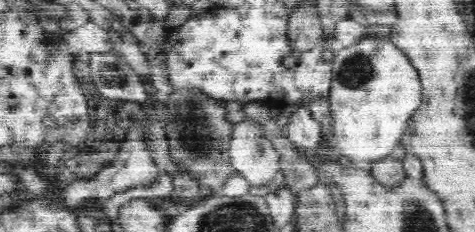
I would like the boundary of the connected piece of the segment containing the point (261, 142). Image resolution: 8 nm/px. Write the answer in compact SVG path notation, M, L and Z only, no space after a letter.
M245 117L242 122L232 127L232 137L228 147L228 157L235 173L246 179L250 187L266 187L274 181L281 169L281 155L274 147L272 140L264 136L261 125L252 118Z

